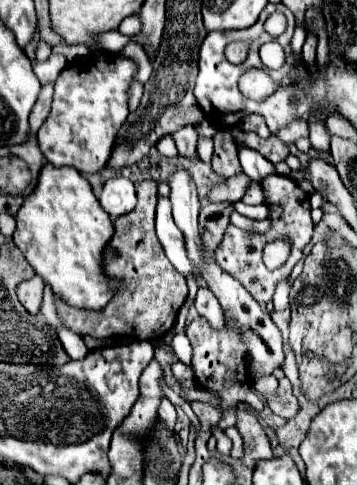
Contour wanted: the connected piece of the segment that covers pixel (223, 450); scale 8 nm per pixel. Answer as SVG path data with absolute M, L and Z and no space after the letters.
M217 427L213 429L213 435L217 437L217 451L221 455L229 455L231 453L231 441L225 437L225 433L221 433Z

